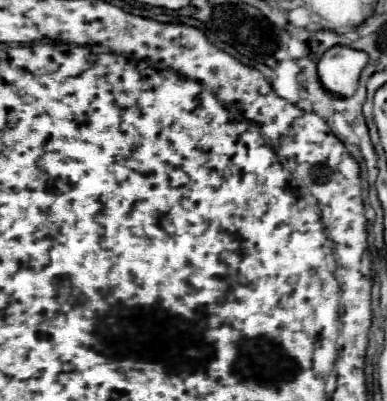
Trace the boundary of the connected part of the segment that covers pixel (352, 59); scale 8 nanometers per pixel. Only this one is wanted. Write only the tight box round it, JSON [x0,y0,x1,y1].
[318,44,368,98]

